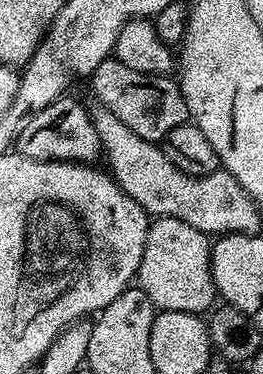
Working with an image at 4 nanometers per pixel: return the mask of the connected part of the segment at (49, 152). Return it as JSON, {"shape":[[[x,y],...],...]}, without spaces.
{"shape":[[[67,94],[60,96],[49,106],[45,106],[45,110],[35,113],[24,123],[17,139],[18,155],[28,156],[34,160],[69,160],[77,164],[86,164],[98,161],[95,160],[97,158],[100,159],[99,139],[97,138],[97,130],[93,130],[90,111],[86,107],[83,109],[77,101],[70,100],[69,97],[70,95]]]}

